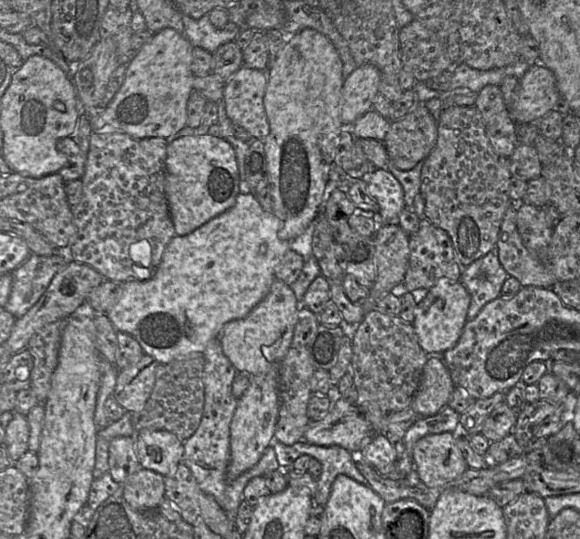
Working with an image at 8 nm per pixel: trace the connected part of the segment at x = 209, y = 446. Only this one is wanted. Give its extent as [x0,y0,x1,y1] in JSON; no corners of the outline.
[182,338,279,522]

